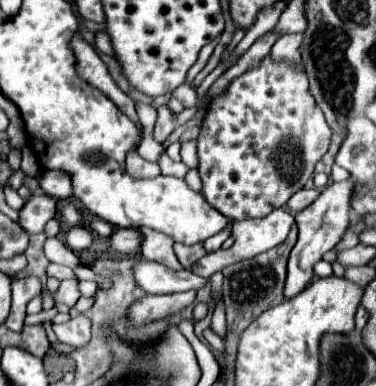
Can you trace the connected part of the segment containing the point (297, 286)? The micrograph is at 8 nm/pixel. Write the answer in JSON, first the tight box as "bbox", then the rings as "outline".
{"bbox":[285,180,355,298],"outline":[[[343,180],[343,182],[331,182],[325,190],[321,190],[319,198],[307,206],[305,210],[295,214],[297,228],[299,228],[299,240],[295,248],[291,250],[289,258],[289,272],[287,272],[287,282],[285,282],[285,296],[293,298],[297,296],[313,278],[313,266],[321,260],[321,256],[329,250],[335,248],[335,244],[343,238],[347,224],[349,224],[349,208],[351,208],[351,198],[355,192],[355,180]]]}

